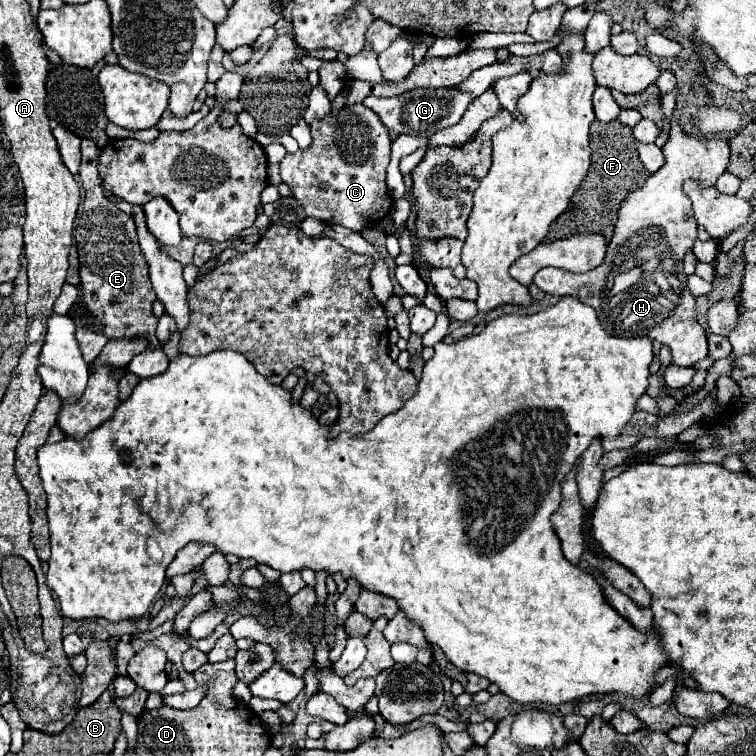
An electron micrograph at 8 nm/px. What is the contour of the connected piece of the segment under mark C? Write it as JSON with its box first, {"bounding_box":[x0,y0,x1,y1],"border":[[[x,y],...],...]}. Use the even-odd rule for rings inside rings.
{"bounding_box":[280,104,392,232],"border":[[[348,104],[336,114],[314,120],[310,128],[312,146],[288,153],[280,162],[282,182],[290,186],[306,216],[314,216],[326,224],[338,224],[354,232],[360,232],[366,224],[386,218],[392,204],[386,188],[386,168],[390,164],[392,138],[380,118],[364,104]]]}

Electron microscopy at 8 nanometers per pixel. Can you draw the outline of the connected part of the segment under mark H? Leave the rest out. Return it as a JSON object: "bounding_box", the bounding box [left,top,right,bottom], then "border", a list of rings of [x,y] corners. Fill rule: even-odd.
{"bounding_box":[534,114,730,366],"border":[[[672,114],[670,140],[664,146],[664,156],[666,156],[664,166],[656,174],[652,174],[640,190],[632,192],[622,202],[620,212],[618,212],[616,230],[614,230],[614,236],[610,240],[610,246],[608,246],[606,262],[602,266],[598,266],[590,272],[584,272],[584,274],[574,274],[574,272],[566,272],[566,270],[558,270],[558,268],[542,268],[534,276],[534,284],[546,294],[574,296],[580,302],[592,306],[598,312],[602,326],[610,334],[620,336],[620,338],[648,336],[652,340],[658,340],[662,346],[670,348],[674,364],[692,366],[694,362],[706,358],[708,344],[706,344],[706,330],[696,320],[696,300],[688,292],[686,274],[682,270],[682,260],[698,236],[694,212],[690,210],[690,198],[682,192],[682,184],[684,184],[684,180],[692,178],[692,180],[700,180],[704,186],[714,186],[716,180],[728,168],[730,144],[724,138],[704,138],[704,136],[686,134],[680,126],[680,116]],[[632,268],[640,270],[642,274],[644,272],[660,272],[660,282],[616,282],[616,274],[630,272]]]}

